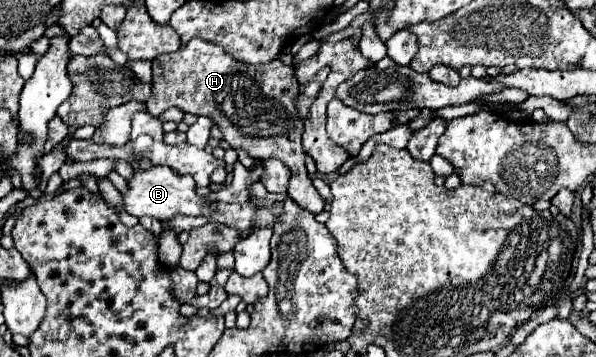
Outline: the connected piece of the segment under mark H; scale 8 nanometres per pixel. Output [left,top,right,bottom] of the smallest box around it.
[146,37,324,213]

